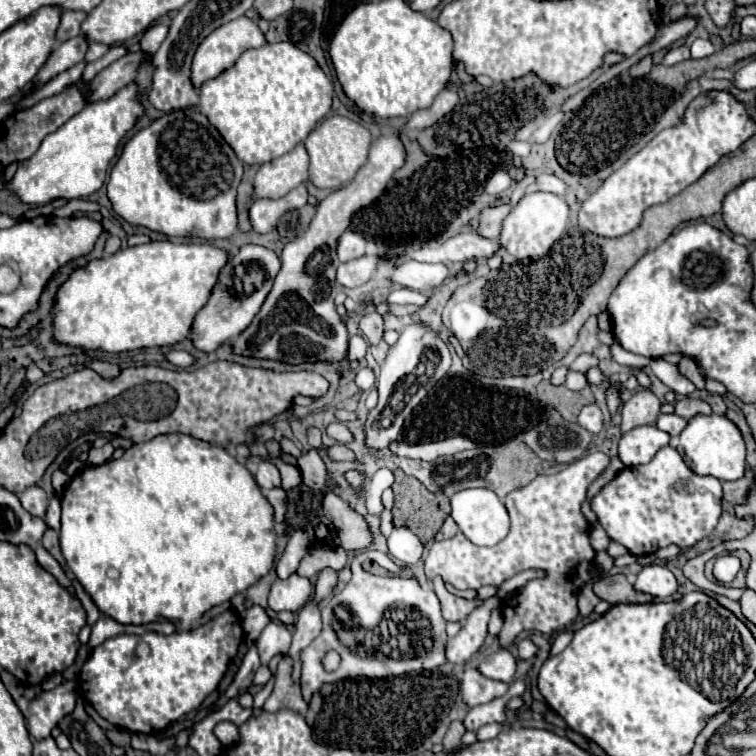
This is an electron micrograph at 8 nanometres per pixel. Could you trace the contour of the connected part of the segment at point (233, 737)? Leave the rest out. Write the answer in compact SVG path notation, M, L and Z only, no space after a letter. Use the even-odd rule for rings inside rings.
M229 721L217 723L215 729L213 729L213 733L215 733L215 737L217 737L225 747L229 747L229 745L233 745L233 743L239 741L239 729L237 729L237 725L233 725L233 723L229 723Z

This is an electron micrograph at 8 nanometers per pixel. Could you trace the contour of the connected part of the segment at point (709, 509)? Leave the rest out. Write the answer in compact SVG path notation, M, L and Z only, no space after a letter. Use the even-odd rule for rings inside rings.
M665 445L649 463L621 469L591 499L591 511L597 515L609 539L621 543L631 555L639 557L667 545L687 549L711 535L723 511L721 499L723 489L719 479L693 473L677 449Z

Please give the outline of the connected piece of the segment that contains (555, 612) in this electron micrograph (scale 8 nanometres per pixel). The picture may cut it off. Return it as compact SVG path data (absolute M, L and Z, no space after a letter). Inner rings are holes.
M595 451L569 463L555 475L539 475L529 485L511 491L505 497L505 507L511 513L511 529L501 543L479 547L463 533L445 541L435 541L425 559L425 575L429 579L441 575L445 583L451 583L457 589L479 589L483 585L503 583L511 577L512 567L519 571L531 567L545 569L545 579L529 581L517 595L503 603L505 623L499 637L503 645L511 645L521 633L549 635L563 631L579 615L577 595L593 577L595 551L589 543L589 523L581 515L581 503L587 499L589 483L595 481L607 465L609 457Z

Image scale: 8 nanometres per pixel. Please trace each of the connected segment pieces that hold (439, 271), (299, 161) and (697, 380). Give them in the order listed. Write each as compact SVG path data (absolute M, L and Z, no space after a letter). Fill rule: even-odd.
M407 261L405 265L393 267L391 281L409 289L417 289L421 293L437 289L447 283L451 277L451 271L445 263L419 263L419 261ZM403 269L403 271L401 271ZM409 269L409 275L405 273Z
M297 145L293 151L263 163L253 181L255 199L279 199L287 195L293 187L307 181L309 155L303 145Z
M683 357L683 359L681 359L681 363L679 363L679 371L681 371L685 377L689 377L689 379L695 383L695 387L697 387L697 389L703 389L703 387L705 387L705 377L701 375L699 367L697 367L691 359Z

